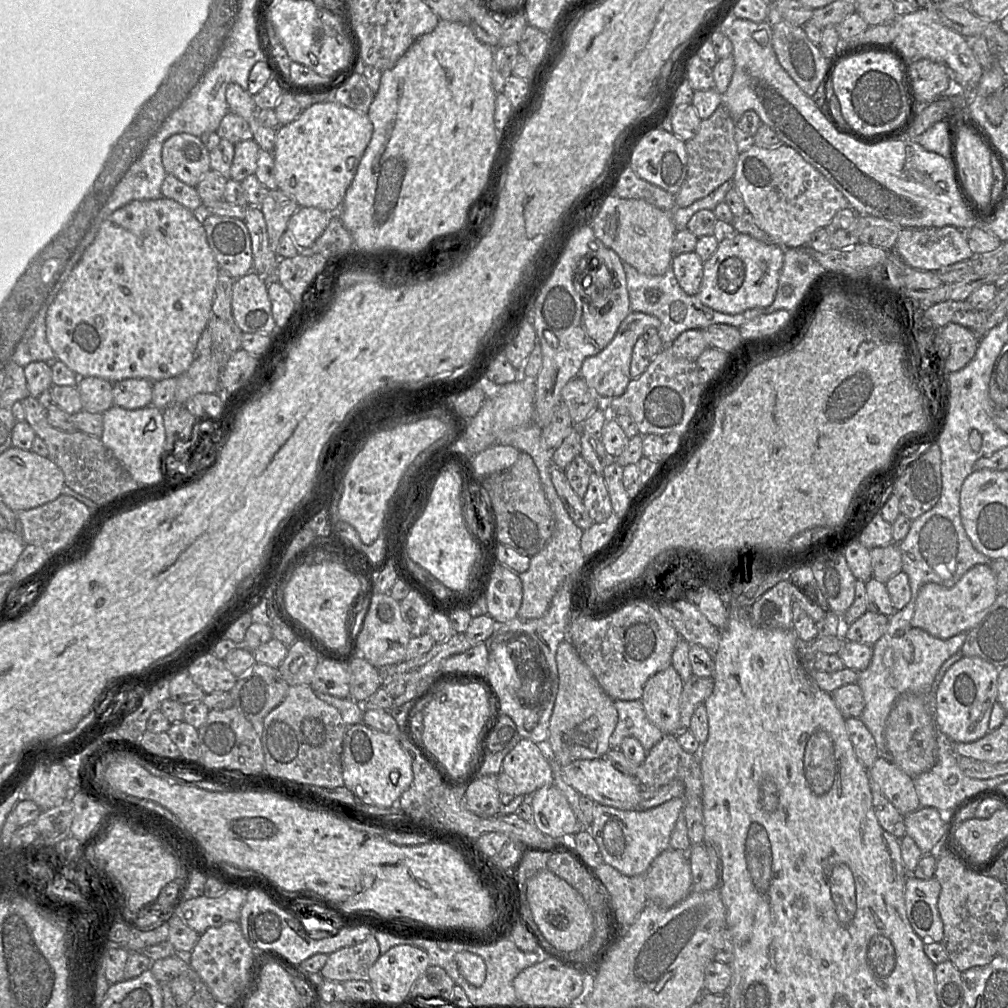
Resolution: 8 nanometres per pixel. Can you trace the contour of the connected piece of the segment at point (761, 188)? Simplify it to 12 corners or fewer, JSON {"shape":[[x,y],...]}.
{"shape":[[785,144],[740,153],[732,180],[757,225],[806,246],[850,207]]}

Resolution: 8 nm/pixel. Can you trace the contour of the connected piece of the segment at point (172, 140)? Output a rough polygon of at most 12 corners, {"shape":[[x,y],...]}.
{"shape":[[188,133],[165,140],[167,174],[196,187],[211,170],[209,151]]}

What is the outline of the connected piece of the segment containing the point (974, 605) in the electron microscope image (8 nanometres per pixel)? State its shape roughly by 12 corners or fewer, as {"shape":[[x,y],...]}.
{"shape":[[990,566],[951,588],[925,584],[912,625],[949,639],[974,628],[997,595]]}

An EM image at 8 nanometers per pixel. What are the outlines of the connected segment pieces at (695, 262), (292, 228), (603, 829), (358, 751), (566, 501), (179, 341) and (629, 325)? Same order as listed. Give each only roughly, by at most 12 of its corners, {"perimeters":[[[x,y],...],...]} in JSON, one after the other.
{"perimeters":[[[695,251],[673,257],[675,277],[686,294],[697,295],[703,264]],[[300,207],[287,230],[300,250],[309,249],[326,229],[330,214]],[[684,798],[648,810],[594,804],[589,833],[604,863],[645,874],[691,842]],[[364,723],[347,729],[346,788],[380,808],[413,782],[398,739]],[[552,463],[551,481],[573,522],[583,531],[595,522]],[[132,201],[46,316],[78,377],[184,373],[220,267],[202,215]],[[630,312],[613,340],[583,361],[581,377],[602,401],[631,381],[635,343],[660,325]]]}

